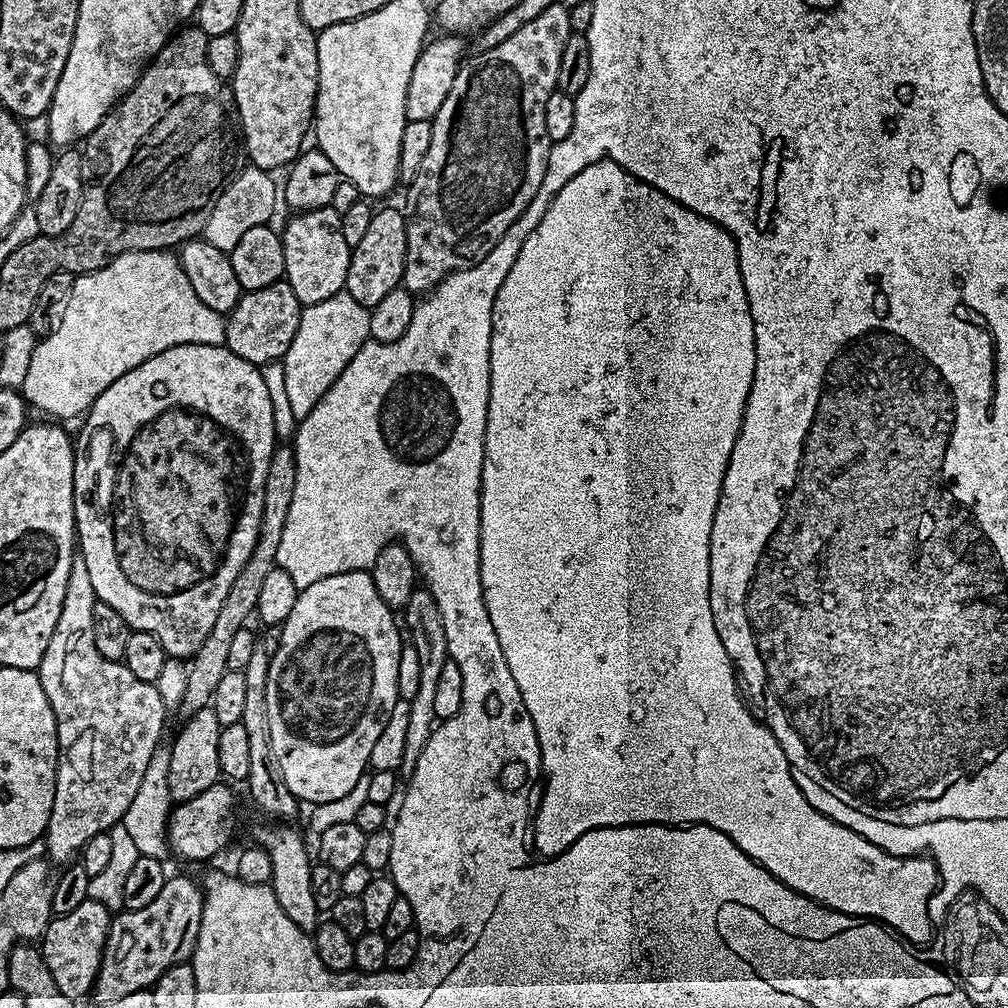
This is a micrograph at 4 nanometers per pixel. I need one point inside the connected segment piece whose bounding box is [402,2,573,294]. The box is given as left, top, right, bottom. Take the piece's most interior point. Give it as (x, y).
(488, 150)

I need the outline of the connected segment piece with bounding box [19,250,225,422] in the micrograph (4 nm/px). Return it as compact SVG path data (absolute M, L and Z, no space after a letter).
M161 250L159 252L127 252L118 258L114 258L106 267L99 268L96 272L86 272L76 276L74 290L70 294L70 306L66 306L64 321L50 335L43 337L37 343L36 349L33 350L33 357L30 358L26 380L22 382L19 391L31 407L33 404L38 411L45 412L48 415L45 417L55 418L60 422L72 420L75 416L77 418L83 417L98 398L98 394L102 394L102 390L106 390L106 386L110 386L118 378L122 378L122 374L134 370L134 366L154 358L154 354L162 354L162 350L170 350L179 344L191 344L194 340L218 340L223 345L224 321L225 317L221 313L210 310L210 306L206 306L206 302L202 302L198 298L198 294L194 294L194 286L190 286L190 278L186 278L186 274L182 270L179 255L173 254L168 250Z

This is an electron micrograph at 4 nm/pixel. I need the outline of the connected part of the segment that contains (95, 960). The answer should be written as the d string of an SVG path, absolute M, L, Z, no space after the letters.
M87 900L82 906L70 910L70 914L53 916L46 926L43 936L38 941L42 958L46 962L46 970L54 978L54 983L66 998L80 1002L83 996L91 993L96 975L102 962L104 943L108 937L108 928L112 925L113 913L102 902Z

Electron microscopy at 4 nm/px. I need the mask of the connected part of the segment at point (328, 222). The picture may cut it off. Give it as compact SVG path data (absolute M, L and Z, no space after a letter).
M331 206L296 212L289 218L288 225L282 228L282 239L286 254L283 279L292 287L301 305L326 302L326 298L344 291L352 249L348 247L346 238L342 238L340 213Z

